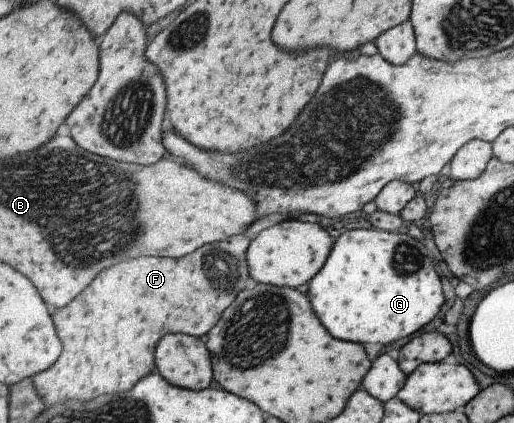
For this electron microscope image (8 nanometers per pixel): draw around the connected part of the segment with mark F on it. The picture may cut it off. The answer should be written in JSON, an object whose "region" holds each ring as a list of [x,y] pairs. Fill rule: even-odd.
{"region":[[[237,234],[221,245],[205,245],[197,253],[183,259],[165,257],[137,257],[133,261],[121,261],[93,281],[81,297],[69,305],[69,309],[57,309],[53,319],[57,321],[57,331],[65,341],[65,353],[53,369],[47,369],[37,377],[37,391],[51,403],[67,399],[91,401],[107,393],[125,393],[155,369],[155,347],[159,339],[167,333],[189,333],[195,337],[207,335],[219,321],[223,311],[244,291],[252,277],[248,264],[248,249],[253,238]]]}

